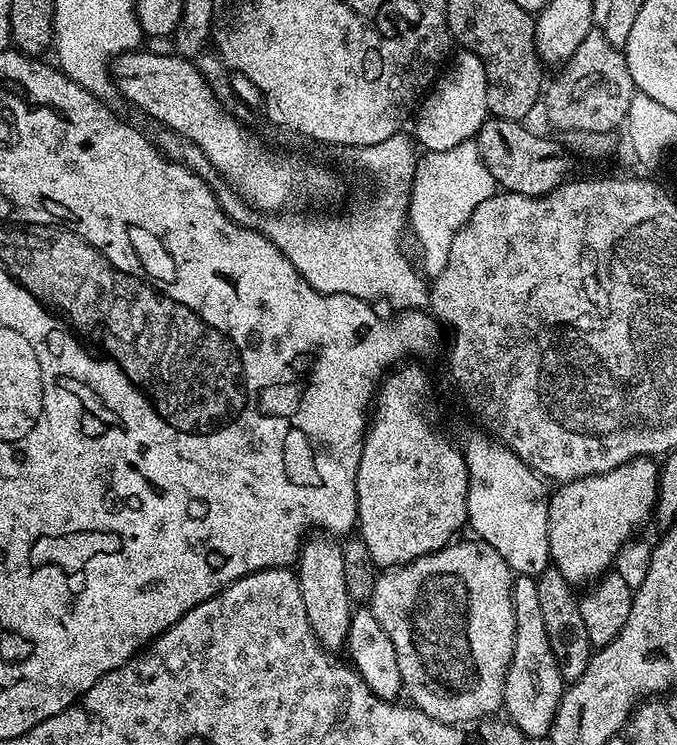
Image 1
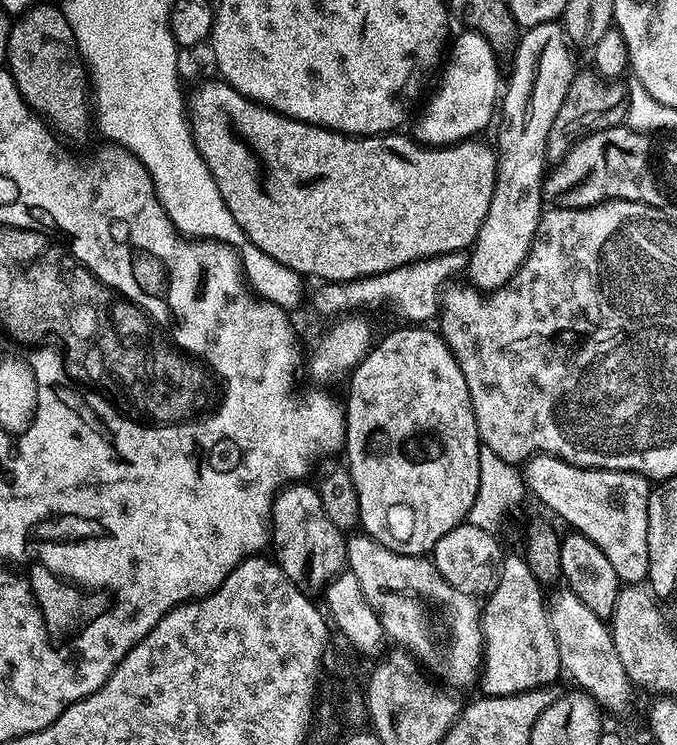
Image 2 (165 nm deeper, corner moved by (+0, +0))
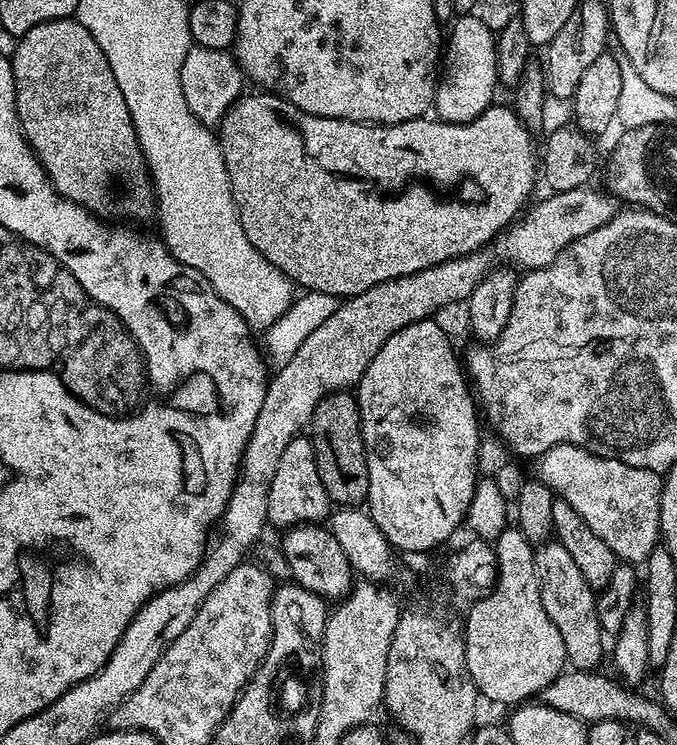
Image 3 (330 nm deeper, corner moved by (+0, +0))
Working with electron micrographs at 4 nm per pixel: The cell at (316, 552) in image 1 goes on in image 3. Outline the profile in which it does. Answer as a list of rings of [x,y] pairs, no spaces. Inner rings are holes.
[[[307,435],[295,436],[282,450],[278,470],[274,470],[274,482],[270,482],[268,495],[268,524],[287,530],[301,522],[324,522],[330,516],[330,501],[322,478],[318,478],[318,462],[314,458],[314,446]]]

